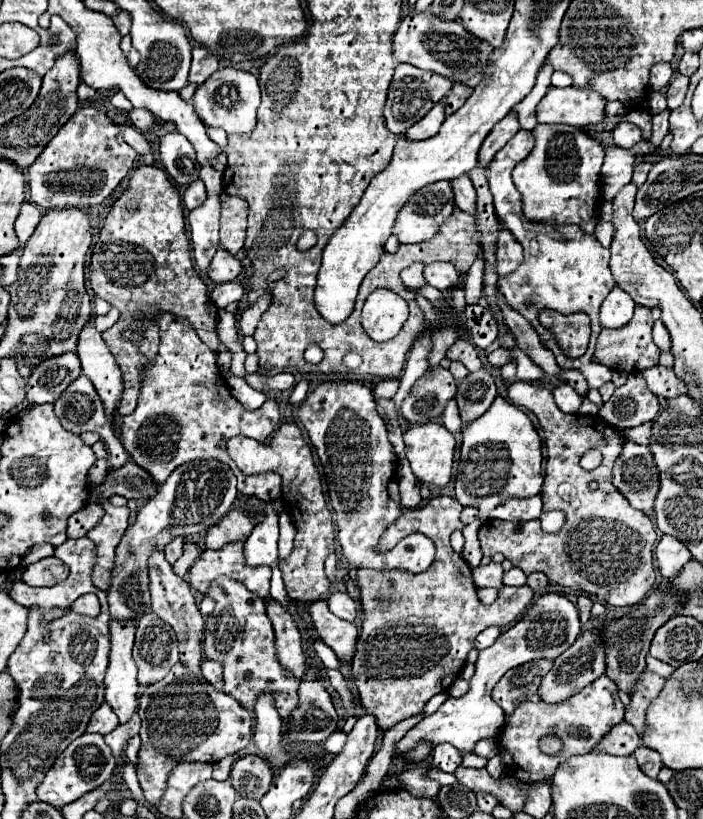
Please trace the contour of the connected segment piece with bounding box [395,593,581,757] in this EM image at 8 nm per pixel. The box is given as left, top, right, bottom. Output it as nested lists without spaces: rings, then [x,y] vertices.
[[[545,593],[541,597],[537,597],[529,611],[525,613],[525,617],[521,621],[517,621],[509,631],[505,631],[503,635],[499,635],[499,639],[479,651],[479,659],[475,663],[475,675],[471,679],[471,687],[469,691],[459,697],[453,699],[449,697],[437,711],[435,715],[427,715],[427,719],[421,719],[413,729],[407,731],[407,735],[395,743],[395,755],[405,755],[411,747],[415,747],[415,743],[419,743],[419,739],[427,739],[433,745],[439,743],[451,743],[453,747],[457,747],[459,751],[473,751],[475,743],[479,739],[485,737],[497,737],[499,735],[499,727],[503,727],[503,711],[499,705],[495,705],[495,701],[491,699],[491,689],[493,685],[513,667],[533,661],[533,659],[557,659],[563,651],[567,651],[575,639],[581,633],[581,621],[579,621],[579,613],[577,607],[563,595],[557,593]]]

